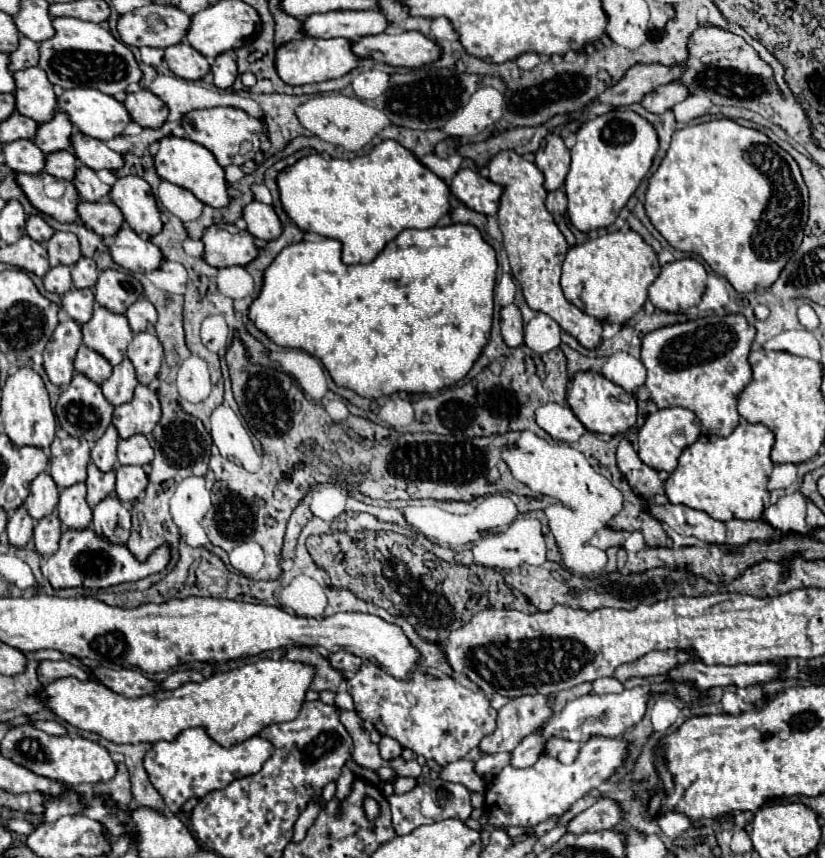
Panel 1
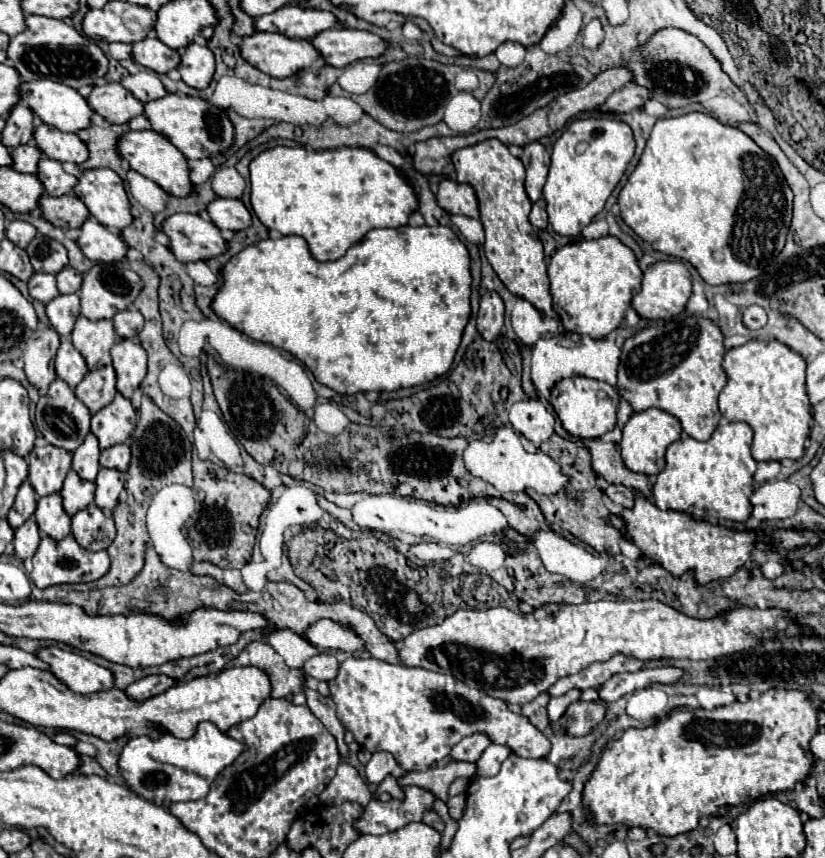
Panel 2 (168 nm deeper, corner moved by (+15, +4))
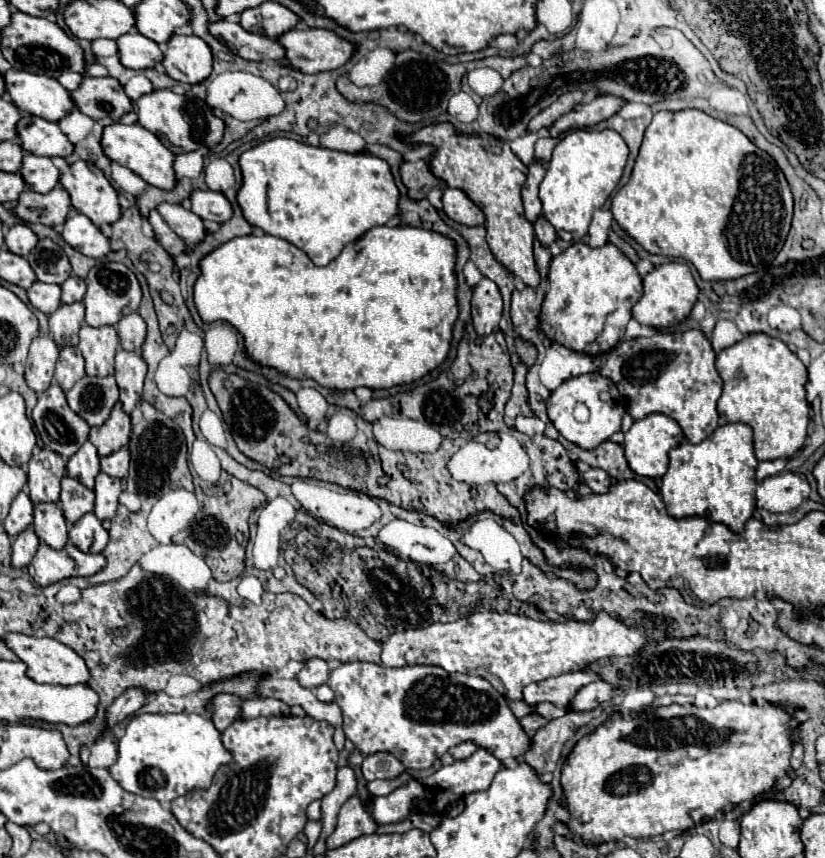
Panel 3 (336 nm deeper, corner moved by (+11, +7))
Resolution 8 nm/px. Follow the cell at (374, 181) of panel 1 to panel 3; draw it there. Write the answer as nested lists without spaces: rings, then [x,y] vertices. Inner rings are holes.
[[[274,137],[242,153],[240,167],[244,183],[238,191],[238,203],[246,221],[264,229],[268,235],[282,237],[300,247],[316,265],[322,267],[336,259],[344,245],[356,241],[372,227],[386,225],[392,217],[398,215],[400,191],[394,183],[390,165],[370,153],[352,155],[326,147],[314,147],[304,141]]]

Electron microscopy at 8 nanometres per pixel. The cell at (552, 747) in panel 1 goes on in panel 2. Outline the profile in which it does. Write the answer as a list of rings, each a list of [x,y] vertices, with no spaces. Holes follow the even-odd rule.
[[[348,656],[338,670],[334,682],[328,682],[330,696],[336,704],[336,716],[342,726],[354,734],[360,748],[368,752],[390,752],[398,766],[406,772],[428,770],[438,760],[446,758],[450,750],[464,738],[476,732],[486,734],[492,744],[508,746],[520,758],[544,758],[550,752],[550,740],[526,716],[514,714],[498,698],[484,694],[478,688],[470,688],[466,682],[452,678],[450,674],[438,674],[424,668],[408,668],[404,664],[388,664],[370,656]]]

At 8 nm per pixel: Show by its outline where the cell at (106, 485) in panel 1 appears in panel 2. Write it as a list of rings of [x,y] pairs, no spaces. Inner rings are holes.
[[[70,470],[68,476],[66,476],[66,480],[64,480],[64,486],[60,490],[64,510],[70,516],[74,516],[76,512],[84,510],[94,500],[94,490],[96,490],[94,482],[82,480],[74,470]]]

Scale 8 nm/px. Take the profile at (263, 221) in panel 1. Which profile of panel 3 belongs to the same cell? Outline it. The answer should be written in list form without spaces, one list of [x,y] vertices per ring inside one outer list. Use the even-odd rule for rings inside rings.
[[[194,191],[190,195],[192,201],[192,211],[202,217],[204,221],[216,221],[216,223],[224,223],[228,219],[232,219],[232,205],[230,201],[224,197],[224,193],[216,193],[216,191]]]

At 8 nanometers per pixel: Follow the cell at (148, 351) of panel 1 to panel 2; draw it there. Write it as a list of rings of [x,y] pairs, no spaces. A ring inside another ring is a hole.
[[[118,340],[112,348],[112,362],[118,378],[116,390],[130,398],[146,376],[146,352],[132,340]]]

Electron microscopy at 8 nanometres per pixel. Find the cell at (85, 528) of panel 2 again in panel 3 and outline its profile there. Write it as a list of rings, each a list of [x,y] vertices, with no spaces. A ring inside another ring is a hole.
[[[86,513],[70,527],[70,541],[84,553],[100,553],[108,545],[110,533],[94,513]]]

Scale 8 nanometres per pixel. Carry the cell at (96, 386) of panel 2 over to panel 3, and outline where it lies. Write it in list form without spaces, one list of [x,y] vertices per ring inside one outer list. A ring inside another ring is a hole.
[[[84,375],[68,393],[68,405],[82,419],[88,421],[90,427],[102,425],[114,403],[118,401],[118,383],[114,375],[108,377],[88,377]]]

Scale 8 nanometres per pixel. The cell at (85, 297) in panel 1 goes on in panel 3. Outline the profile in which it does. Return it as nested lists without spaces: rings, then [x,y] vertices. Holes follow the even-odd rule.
[[[76,301],[76,303],[62,303],[50,317],[50,333],[56,339],[58,347],[66,347],[66,345],[76,345],[78,339],[78,329],[80,323],[84,321],[84,303]]]

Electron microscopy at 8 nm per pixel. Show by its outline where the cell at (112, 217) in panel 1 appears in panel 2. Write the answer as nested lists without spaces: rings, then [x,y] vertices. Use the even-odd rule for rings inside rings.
[[[42,194],[38,206],[42,210],[42,218],[62,230],[80,228],[88,218],[88,208],[74,194],[64,194],[58,198]]]

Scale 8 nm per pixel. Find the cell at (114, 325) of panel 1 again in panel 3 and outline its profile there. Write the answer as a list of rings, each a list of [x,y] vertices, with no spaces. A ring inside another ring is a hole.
[[[112,325],[102,327],[80,327],[78,349],[86,359],[86,375],[112,375],[114,373],[114,355],[120,347],[118,333]]]

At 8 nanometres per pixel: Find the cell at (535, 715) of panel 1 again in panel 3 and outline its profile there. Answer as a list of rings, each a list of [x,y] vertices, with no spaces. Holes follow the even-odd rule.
[[[464,741],[464,743],[448,749],[448,751],[442,755],[442,763],[444,763],[444,765],[450,765],[450,763],[454,763],[454,761],[464,761],[464,759],[468,759],[476,749],[478,749],[476,743]]]

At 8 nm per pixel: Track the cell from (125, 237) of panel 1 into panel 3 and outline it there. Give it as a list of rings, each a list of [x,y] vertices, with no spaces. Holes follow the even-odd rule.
[[[72,211],[68,215],[62,229],[62,237],[66,239],[66,243],[76,247],[76,251],[94,259],[106,257],[112,251],[110,239],[80,211]]]

